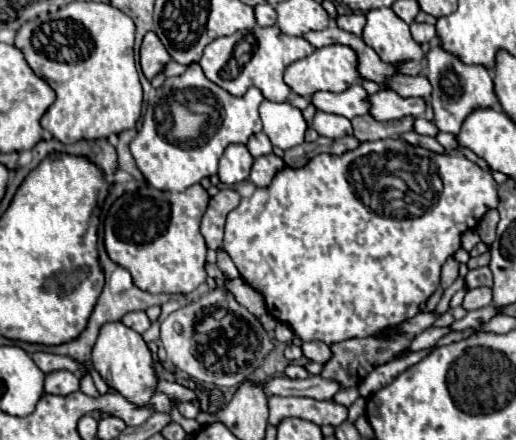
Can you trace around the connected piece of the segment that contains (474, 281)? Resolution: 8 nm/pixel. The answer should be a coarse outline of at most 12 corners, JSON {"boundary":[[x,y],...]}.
{"boundary":[[490,268],[470,270],[468,288],[492,286]]}

